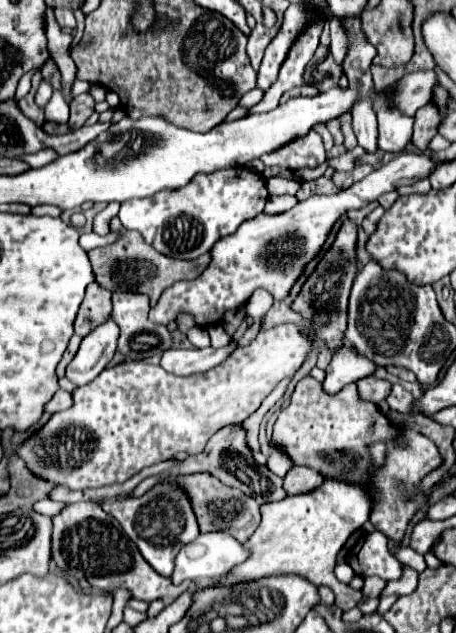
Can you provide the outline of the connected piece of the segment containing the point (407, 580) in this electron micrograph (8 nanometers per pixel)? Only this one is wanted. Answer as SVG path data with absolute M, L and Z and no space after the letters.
M403 565L403 569L405 569L405 573L403 573L403 577L401 579L397 579L397 581L387 581L387 585L385 585L385 589L383 589L383 597L387 597L387 595L409 595L409 593L413 593L415 591L415 587L417 587L417 577L419 577L419 573L415 571L415 569L411 569L409 565Z

